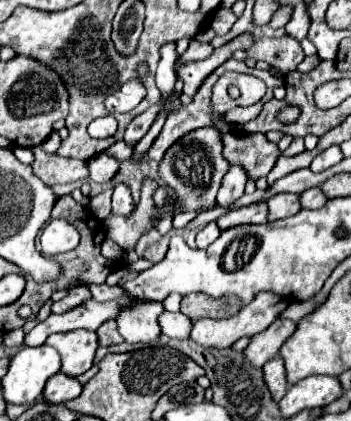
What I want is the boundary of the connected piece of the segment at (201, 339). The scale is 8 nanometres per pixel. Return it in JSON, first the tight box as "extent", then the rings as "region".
{"extent":[190,293,288,349],"region":[[[260,293],[252,305],[244,305],[236,317],[230,319],[198,319],[194,321],[194,329],[190,339],[202,347],[226,349],[240,337],[252,337],[272,325],[278,317],[278,301],[280,311],[286,309],[288,301],[276,297],[272,293]]]}

